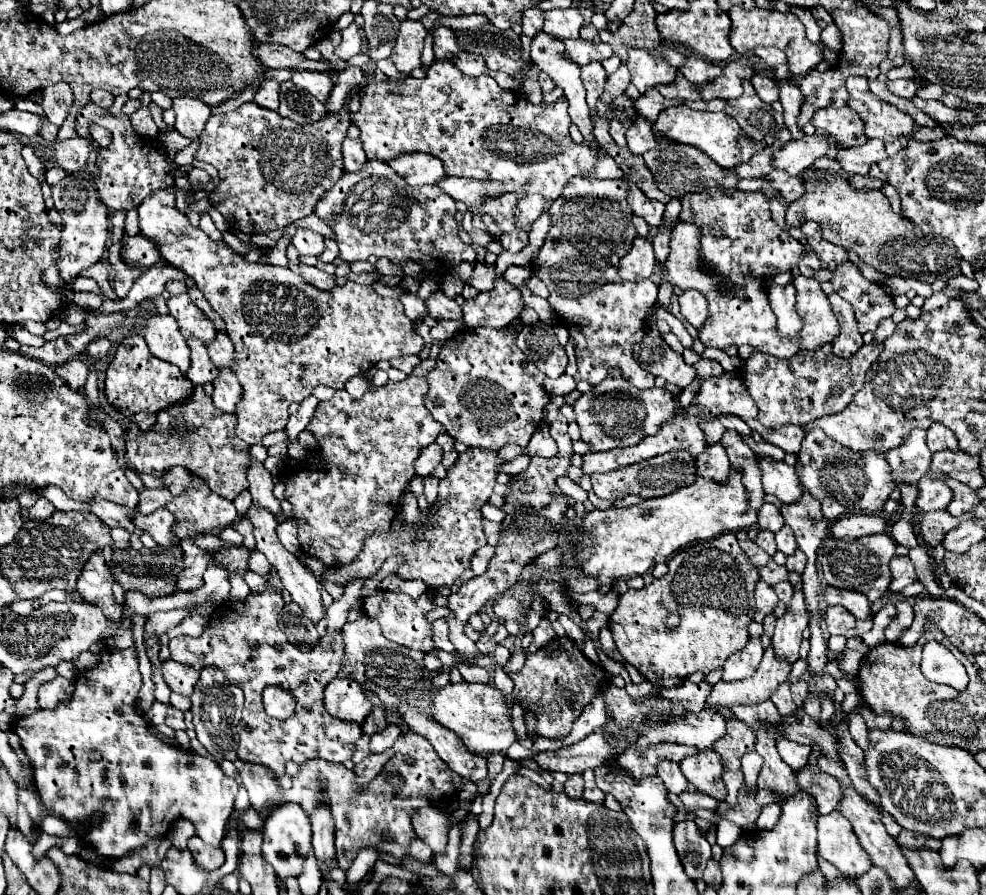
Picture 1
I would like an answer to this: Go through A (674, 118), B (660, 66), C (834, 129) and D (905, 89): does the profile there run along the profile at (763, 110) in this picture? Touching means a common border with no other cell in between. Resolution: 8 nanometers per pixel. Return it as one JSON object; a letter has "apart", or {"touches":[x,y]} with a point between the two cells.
{"A":{"touches":[741,127]},"B":"apart","C":"apart","D":"apart"}

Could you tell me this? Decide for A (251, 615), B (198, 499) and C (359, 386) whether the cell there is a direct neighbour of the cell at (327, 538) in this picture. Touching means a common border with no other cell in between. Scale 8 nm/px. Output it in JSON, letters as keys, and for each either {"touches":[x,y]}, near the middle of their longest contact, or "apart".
{"A":"apart","B":"apart","C":{"touches":[355,397]}}

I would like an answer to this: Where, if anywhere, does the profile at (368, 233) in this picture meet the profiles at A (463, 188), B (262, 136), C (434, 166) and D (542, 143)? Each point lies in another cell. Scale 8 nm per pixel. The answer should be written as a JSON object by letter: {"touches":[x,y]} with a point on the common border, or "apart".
{"A":{"touches":[445,193]},"B":{"touches":[327,191]},"C":{"touches":[404,178]},"D":{"touches":[378,159]}}

